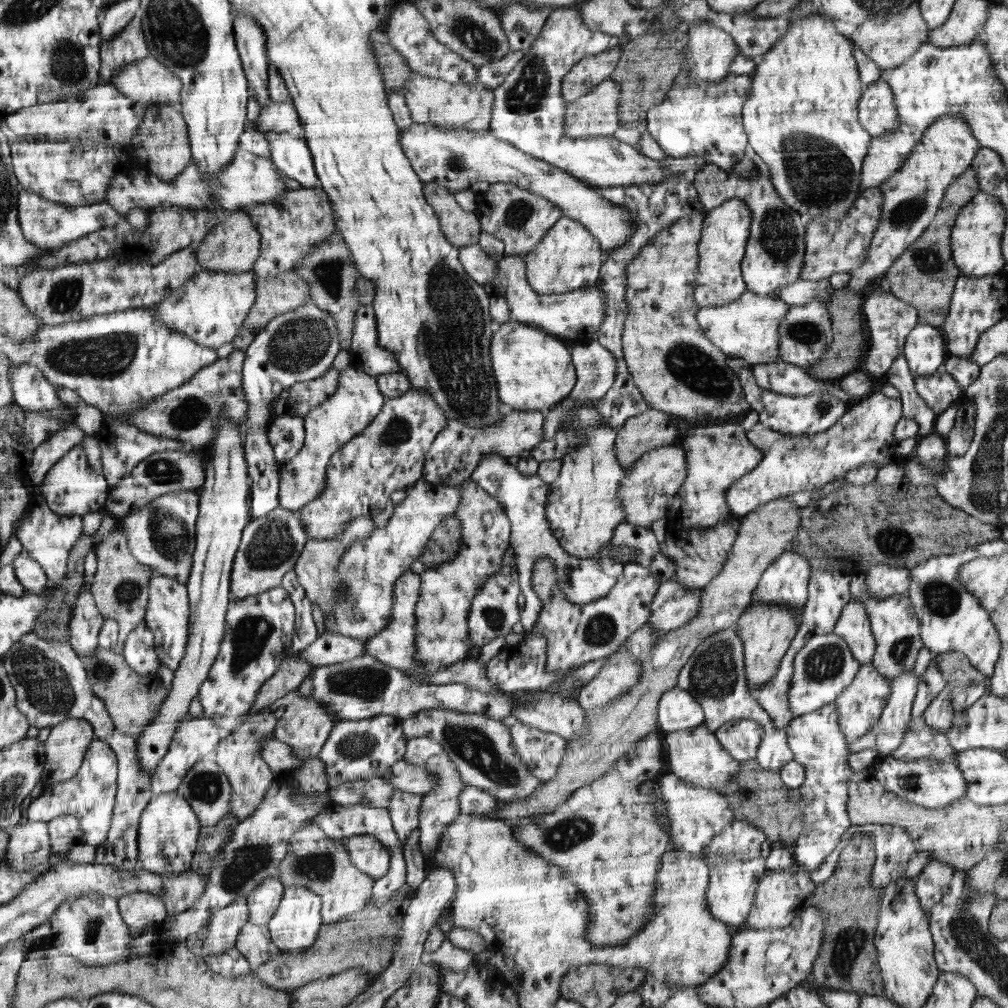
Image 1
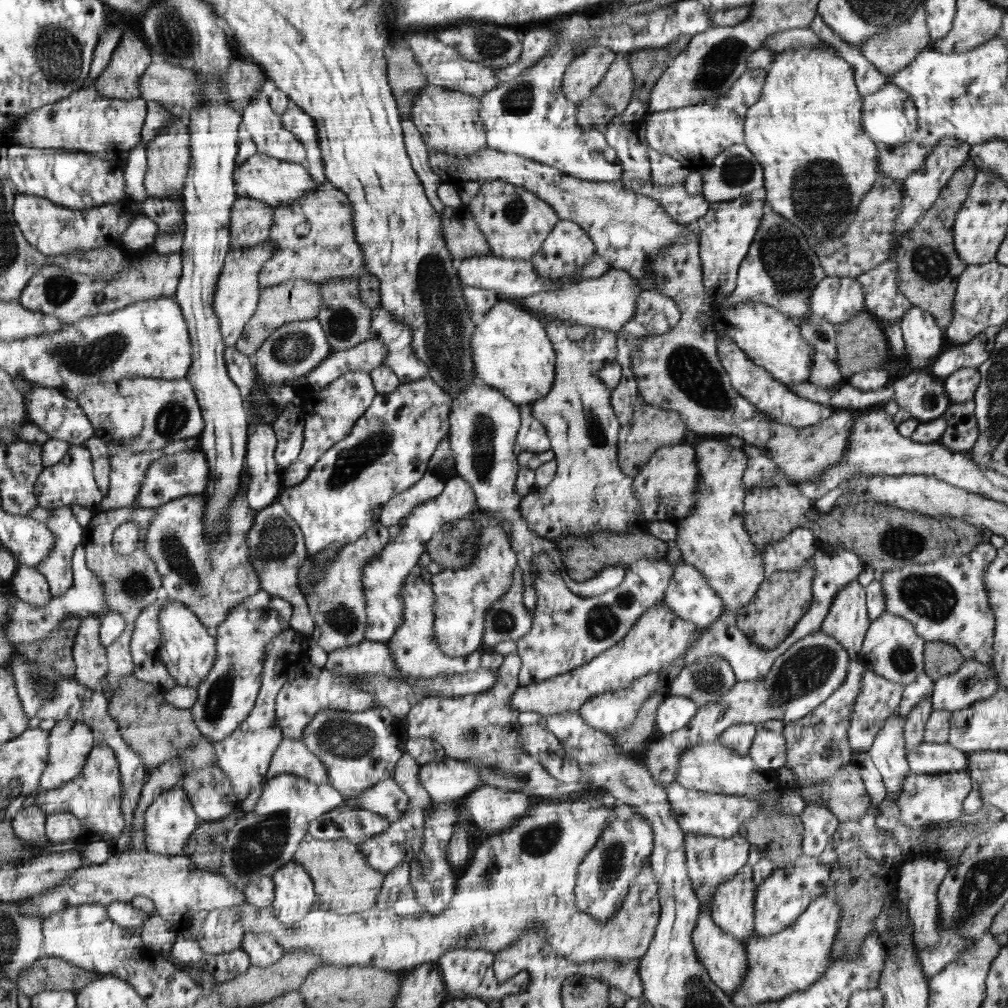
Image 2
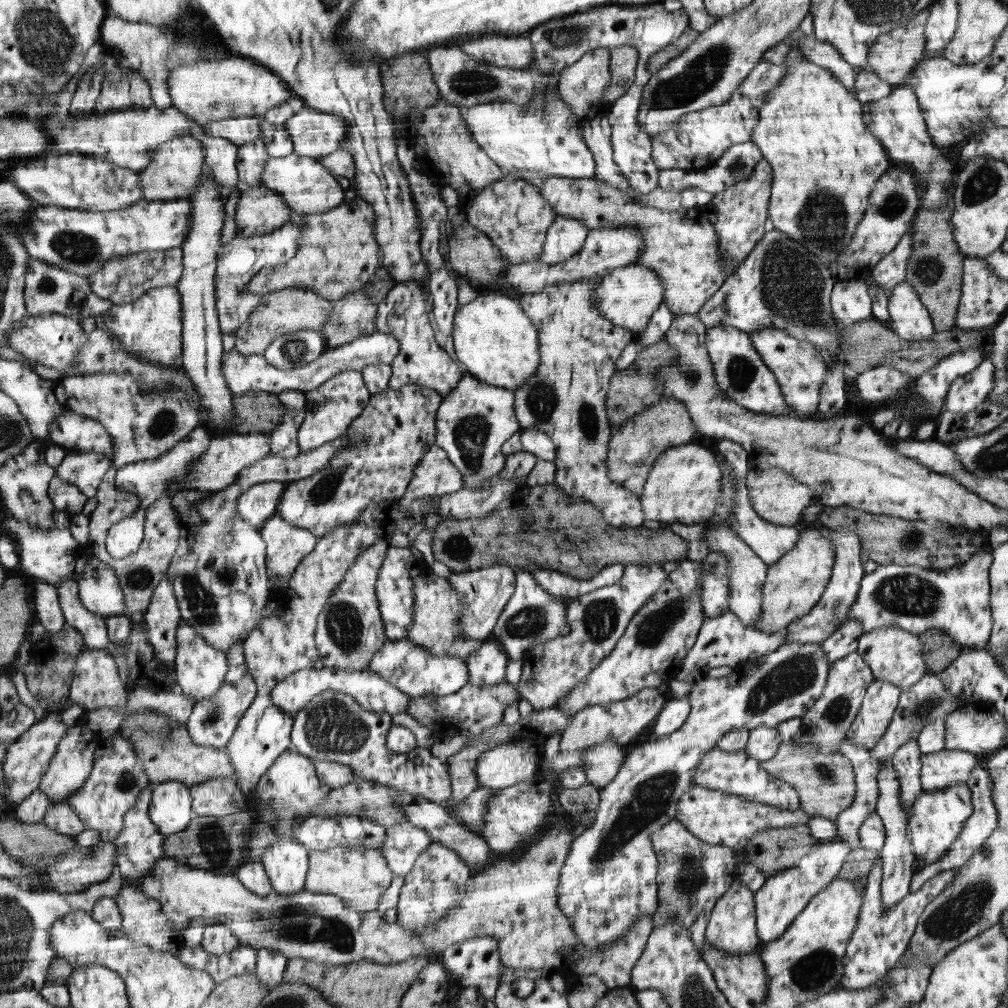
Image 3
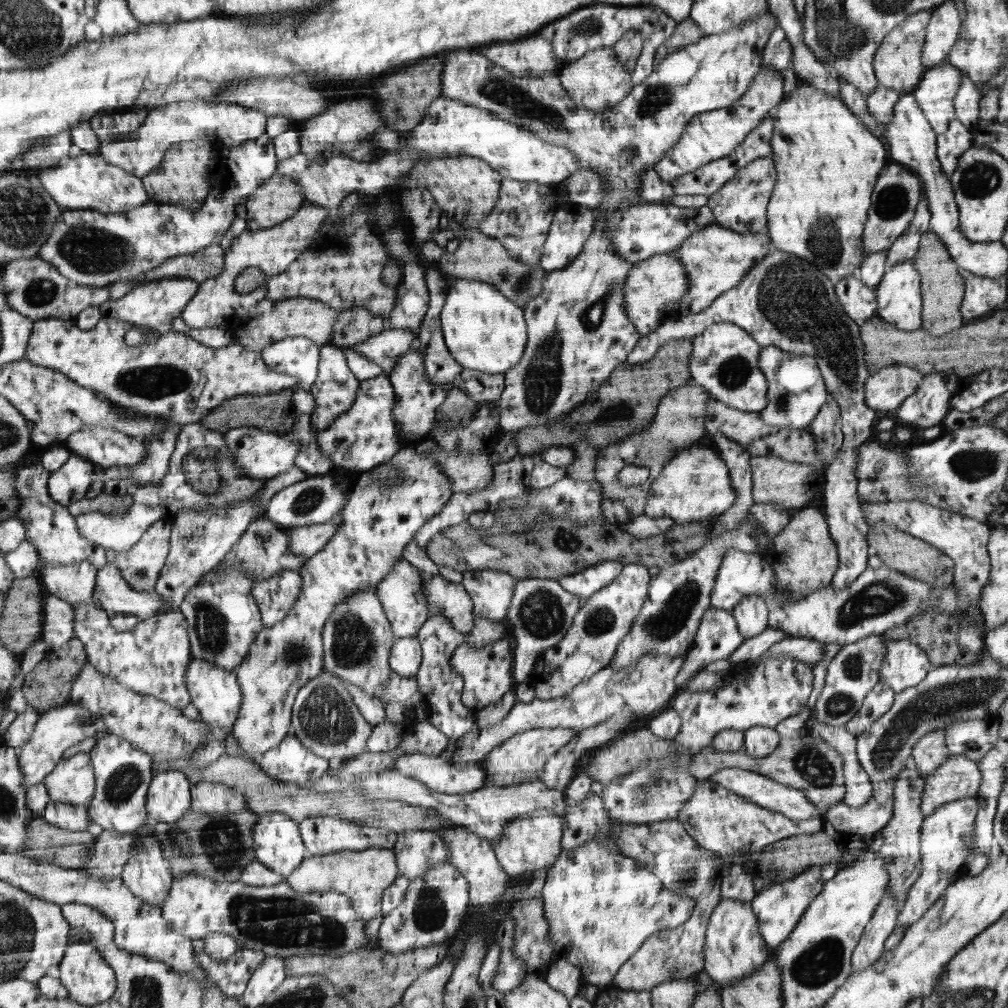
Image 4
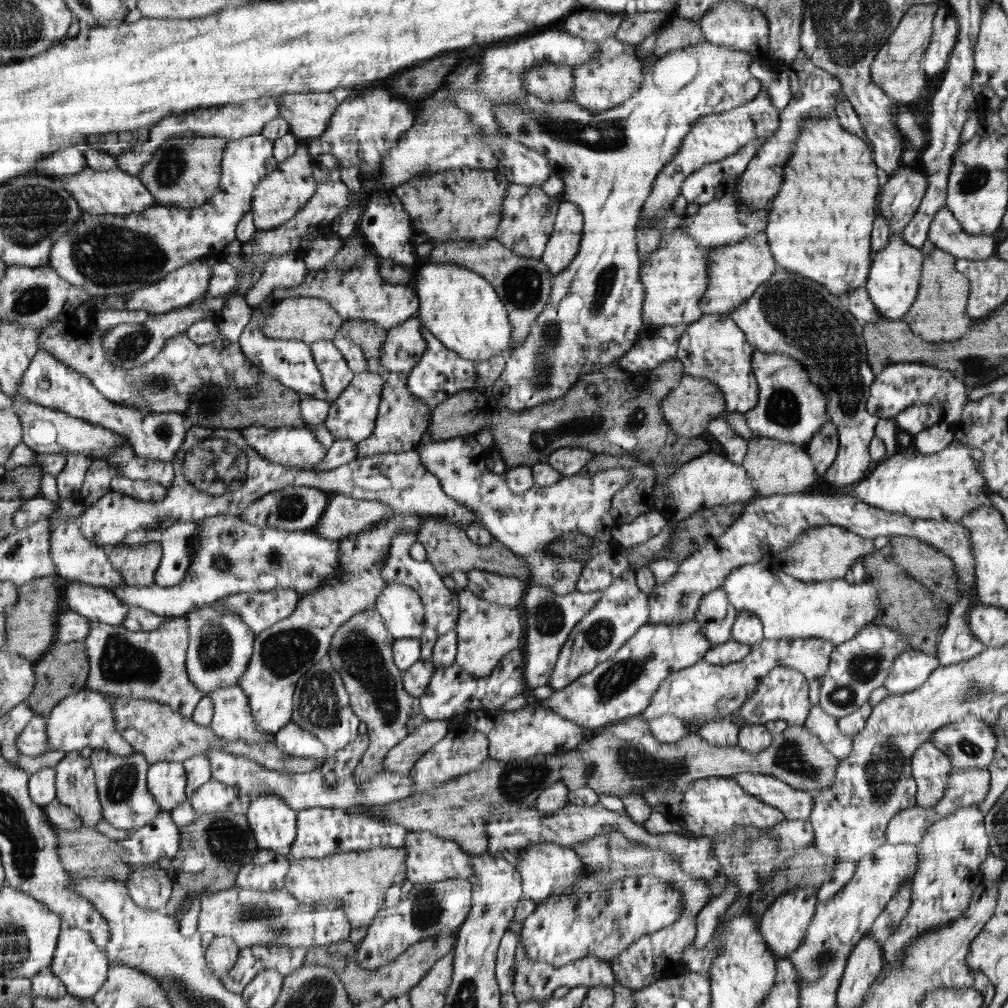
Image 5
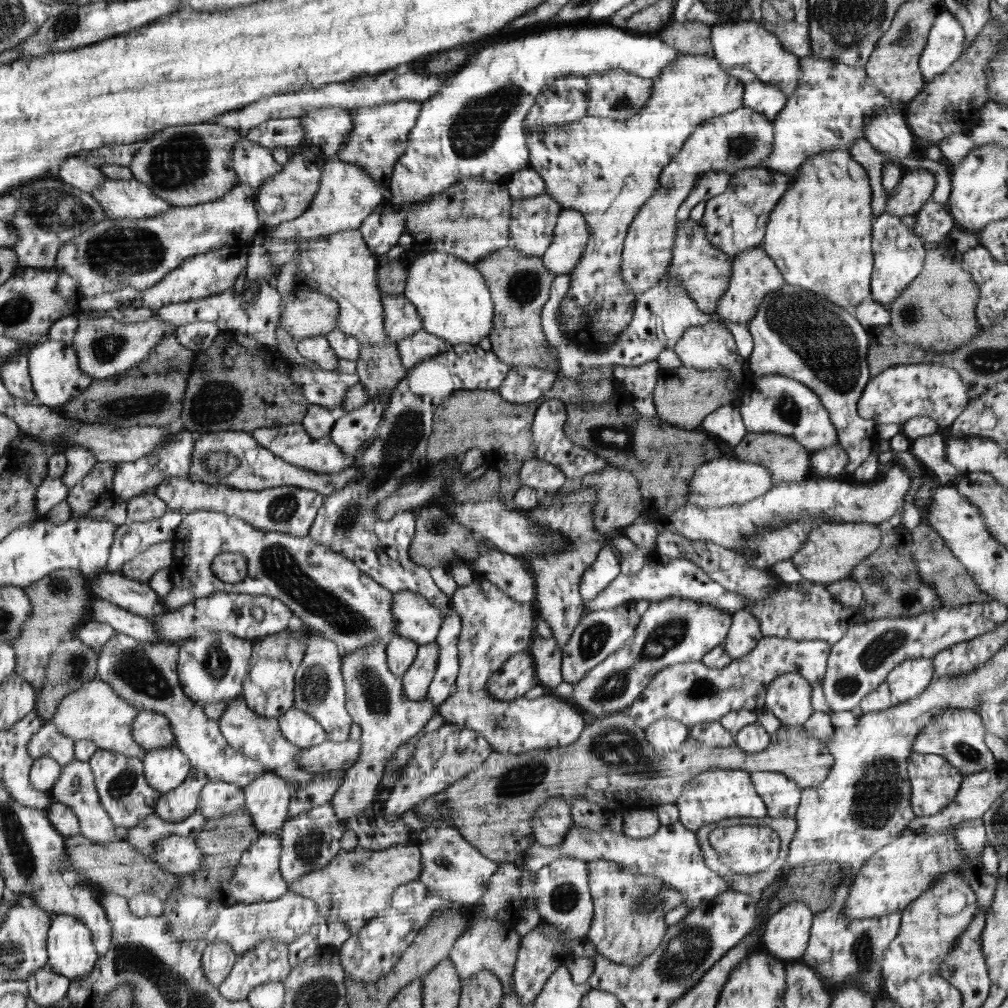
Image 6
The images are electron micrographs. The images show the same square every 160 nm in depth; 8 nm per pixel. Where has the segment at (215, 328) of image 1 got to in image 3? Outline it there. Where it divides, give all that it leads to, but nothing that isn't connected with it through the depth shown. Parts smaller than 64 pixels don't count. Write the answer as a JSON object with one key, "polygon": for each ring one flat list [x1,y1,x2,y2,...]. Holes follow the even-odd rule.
{"polygon":[[297,215,266,235,244,237,236,234,230,242,223,244,215,272,215,307,223,333,234,335,244,326,251,312,254,312,260,303,261,296,252,295,247,290,249,280,269,266,274,267,294,258,300,247,301,228,303,228,303,220,300,217,302,216]]}

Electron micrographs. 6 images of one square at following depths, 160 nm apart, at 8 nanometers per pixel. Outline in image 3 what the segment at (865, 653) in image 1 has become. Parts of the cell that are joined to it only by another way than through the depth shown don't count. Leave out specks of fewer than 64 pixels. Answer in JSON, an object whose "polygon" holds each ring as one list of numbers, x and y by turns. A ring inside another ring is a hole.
{"polygon":[[850,530,831,532,831,538,836,550,835,563,829,583,826,585,820,600,812,607,811,611,806,616,800,617,787,625,785,632,787,632,788,643,799,642,800,644,806,644,807,642,817,643,826,640,838,627,846,622,850,605,855,603,862,577,865,575,863,569,865,560,861,556,862,545,860,538]]}

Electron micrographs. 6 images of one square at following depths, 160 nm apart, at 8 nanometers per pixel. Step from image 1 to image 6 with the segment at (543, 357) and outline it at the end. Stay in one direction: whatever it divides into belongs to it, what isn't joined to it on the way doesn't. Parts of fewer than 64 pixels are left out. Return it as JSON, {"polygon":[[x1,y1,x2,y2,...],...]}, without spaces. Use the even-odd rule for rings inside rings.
{"polygon":[[430,251,408,259,403,295,423,317,423,330,452,346,477,345,494,327,495,306,478,268,450,253]]}

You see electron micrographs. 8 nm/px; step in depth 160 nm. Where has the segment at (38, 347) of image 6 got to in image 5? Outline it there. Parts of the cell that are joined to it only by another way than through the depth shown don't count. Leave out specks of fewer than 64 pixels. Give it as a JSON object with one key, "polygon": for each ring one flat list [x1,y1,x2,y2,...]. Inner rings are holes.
{"polygon":[[38,351,32,359,23,376,23,382,19,386,18,395,24,396,26,400,38,406,82,418,84,422,90,422,92,426,114,430,116,434,127,438,127,444,132,446,138,457,148,458,148,461,173,462,176,452,184,443,184,435,189,427,181,414,143,413,134,407,107,400,87,376,73,371,69,366,49,355,48,351]]}

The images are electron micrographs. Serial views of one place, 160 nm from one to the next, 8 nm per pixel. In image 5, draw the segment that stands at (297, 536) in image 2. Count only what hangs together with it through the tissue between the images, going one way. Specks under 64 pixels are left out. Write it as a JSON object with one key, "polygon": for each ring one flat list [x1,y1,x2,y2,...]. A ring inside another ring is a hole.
{"polygon":[[331,494,330,504,312,532,324,540,337,540,368,530,391,515,389,504,364,500,347,494]]}

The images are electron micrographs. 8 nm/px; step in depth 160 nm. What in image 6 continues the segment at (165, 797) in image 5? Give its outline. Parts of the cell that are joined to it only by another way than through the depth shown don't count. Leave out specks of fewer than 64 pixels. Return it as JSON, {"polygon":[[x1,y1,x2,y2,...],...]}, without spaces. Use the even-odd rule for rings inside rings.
{"polygon":[[176,744,145,752,141,757,146,779,162,795,179,787,193,767,190,758]]}

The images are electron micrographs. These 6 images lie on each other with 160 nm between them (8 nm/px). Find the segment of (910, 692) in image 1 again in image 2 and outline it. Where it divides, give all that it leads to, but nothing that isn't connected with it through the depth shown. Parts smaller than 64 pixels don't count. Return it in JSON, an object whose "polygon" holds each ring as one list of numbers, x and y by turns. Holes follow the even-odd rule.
{"polygon":[[897,712,891,714,869,750,886,788,885,800,897,800,909,771,903,724,904,720]]}

